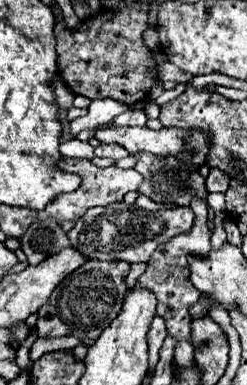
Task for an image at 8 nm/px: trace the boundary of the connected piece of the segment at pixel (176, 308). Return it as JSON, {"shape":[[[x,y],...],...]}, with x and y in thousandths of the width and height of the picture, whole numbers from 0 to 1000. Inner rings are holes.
{"shape":[[[785,512],[769,538],[794,553],[794,574],[777,600],[753,616],[696,616],[688,631],[664,631],[656,642],[640,642],[640,652],[623,652],[623,662],[599,678],[599,699],[591,709],[559,725],[559,735],[607,756],[632,761],[640,777],[640,818],[672,834],[680,865],[713,881],[713,886],[769,886],[777,875],[777,823],[769,823],[769,797],[802,787],[810,756],[794,745],[777,745],[769,735],[769,688],[753,678],[753,662],[769,662],[769,652],[785,652],[794,662],[834,662],[834,652],[850,647],[850,595],[842,595],[842,527],[818,512]]]}

